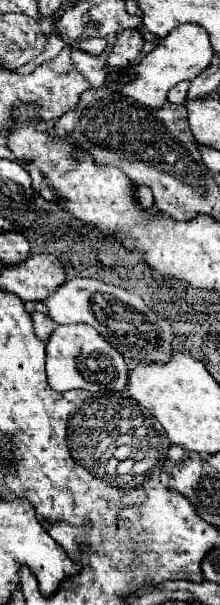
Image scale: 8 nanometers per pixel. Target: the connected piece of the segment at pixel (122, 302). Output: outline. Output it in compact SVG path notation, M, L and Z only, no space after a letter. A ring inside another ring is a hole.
M69 279L53 295L45 299L49 317L55 323L87 323L109 341L125 359L135 363L167 363L175 351L173 329L137 295L97 281L97 279Z

